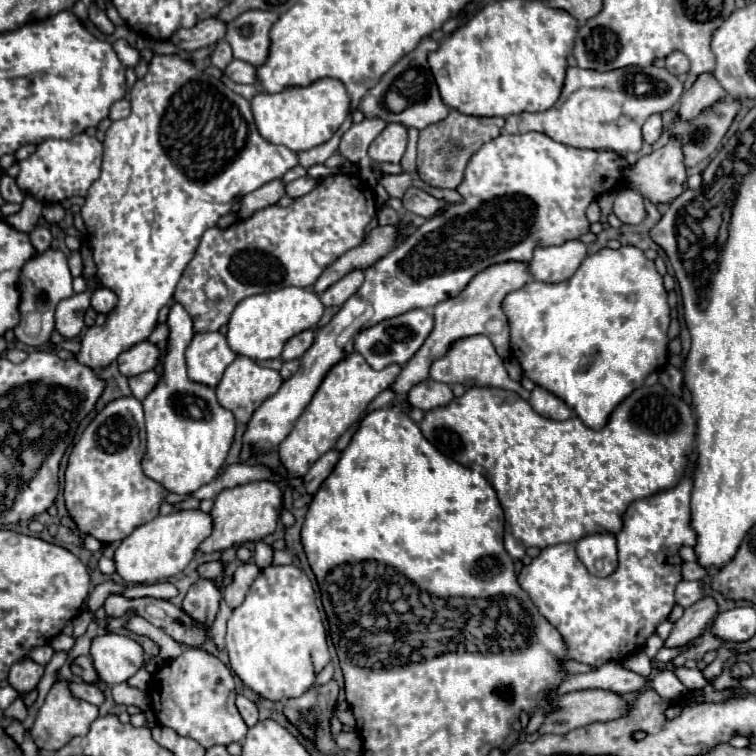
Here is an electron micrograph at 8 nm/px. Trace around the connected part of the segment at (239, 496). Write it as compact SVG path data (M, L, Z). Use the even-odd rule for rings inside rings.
M254 481L222 491L222 495L218 495L210 511L214 517L214 531L208 539L204 539L200 551L204 553L224 551L228 547L242 545L248 541L260 541L266 535L272 535L278 523L280 509L282 509L282 491L272 481Z

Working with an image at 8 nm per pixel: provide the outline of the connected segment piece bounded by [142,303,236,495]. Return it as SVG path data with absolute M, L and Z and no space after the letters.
M174 303L166 323L170 325L170 337L168 353L164 357L164 373L160 383L142 401L148 433L142 471L146 477L158 481L166 491L188 495L190 491L210 483L210 479L214 479L222 469L234 441L236 419L218 403L214 389L188 379L184 351L194 337L188 311L180 303Z

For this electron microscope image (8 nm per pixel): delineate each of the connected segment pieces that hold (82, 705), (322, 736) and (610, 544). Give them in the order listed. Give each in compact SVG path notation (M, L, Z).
M58 679L54 681L52 689L48 691L36 719L34 719L34 725L30 729L30 735L32 735L32 741L36 743L38 749L46 749L46 751L58 751L60 747L64 747L70 739L74 737L82 737L90 731L90 725L92 721L98 717L98 707L88 703L88 701L82 701L78 697L72 695L70 683L66 679Z
M332 679L322 687L308 689L302 697L288 699L284 705L284 715L290 719L290 723L296 725L326 755L338 751L338 745L330 733L330 717L336 705L336 697L338 685Z
M610 533L586 535L576 543L576 553L586 569L596 577L610 577L618 567L616 539Z

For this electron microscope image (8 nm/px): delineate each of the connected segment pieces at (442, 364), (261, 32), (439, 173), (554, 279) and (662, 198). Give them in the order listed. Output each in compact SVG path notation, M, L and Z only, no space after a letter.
M486 335L466 337L466 339L460 339L458 343L454 343L450 347L450 351L446 353L446 357L438 359L436 363L432 363L430 377L434 381L448 383L448 385L462 383L466 387L500 387L500 389L510 389L510 391L516 391L518 395L522 395L524 399L528 399L528 395L530 395L530 391L526 391L518 381L512 381L508 377L500 355L496 353L492 341Z
M246 11L238 19L228 23L226 41L230 43L234 57L260 67L268 59L270 51L270 27L278 21L278 13L272 11Z
M452 109L450 115L442 119L442 123L434 123L426 127L426 133L422 133L422 143L418 143L418 175L428 185L440 189L458 187L470 155L474 155L474 151L478 151L482 143L488 143L490 139L498 137L502 133L502 127L502 117L470 117Z
M570 241L564 243L562 247L544 247L544 249L536 249L534 251L534 259L530 261L530 273L536 281L542 283L560 283L570 279L570 275L574 275L574 271L578 269L578 265L582 263L582 259L586 257L586 245L582 241Z
M676 135L670 137L666 147L660 147L652 151L650 155L642 157L636 165L630 165L626 169L626 183L642 193L642 197L654 201L654 203L672 203L678 195L684 193L686 189L686 165L684 165L684 153L682 153L682 143Z

